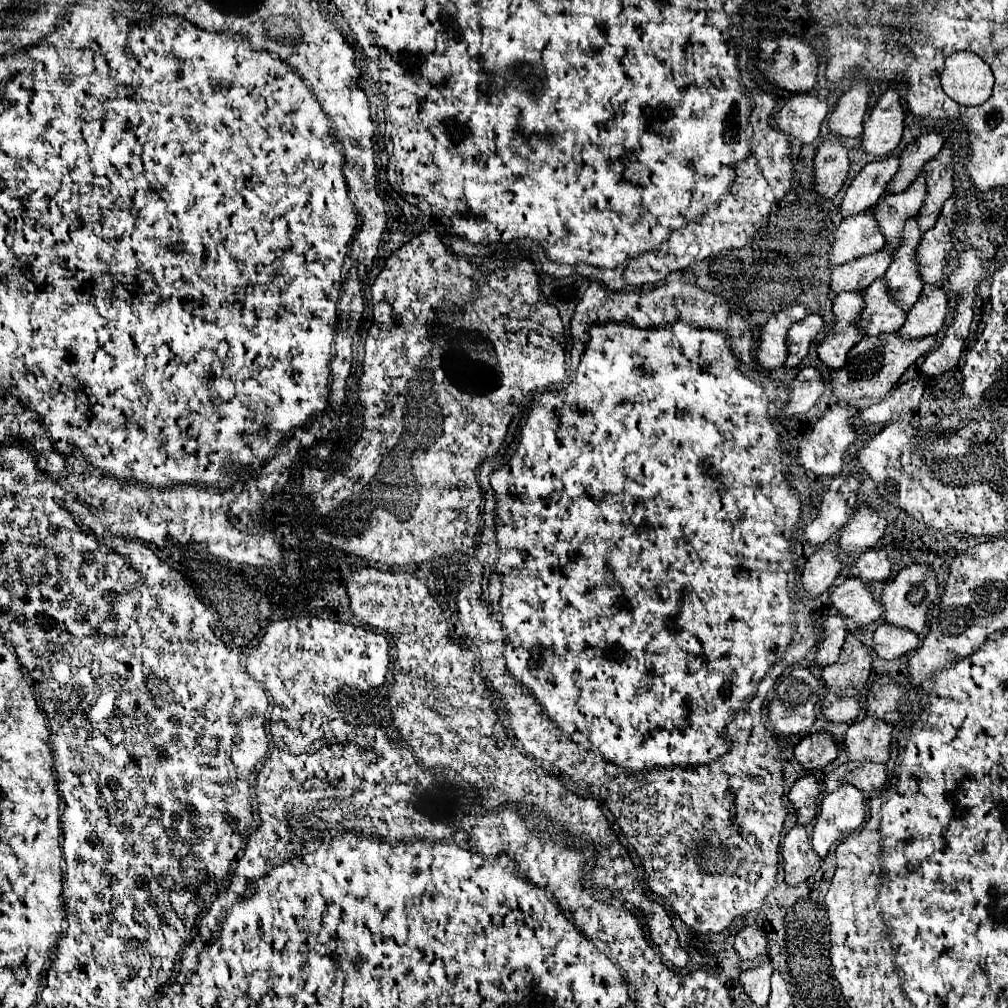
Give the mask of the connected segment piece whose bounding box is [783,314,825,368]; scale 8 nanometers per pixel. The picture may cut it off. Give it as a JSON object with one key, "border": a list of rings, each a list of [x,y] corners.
{"border":[[[807,314],[803,320],[795,322],[787,332],[787,360],[785,368],[797,368],[799,362],[807,356],[809,344],[815,340],[817,332],[823,328],[819,314]]]}

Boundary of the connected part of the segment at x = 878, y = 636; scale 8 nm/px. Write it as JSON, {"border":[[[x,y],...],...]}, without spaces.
{"border":[[[881,624],[875,630],[871,648],[877,652],[879,658],[895,660],[895,658],[901,658],[901,656],[913,652],[917,648],[917,644],[919,644],[919,638],[911,630],[901,630],[897,626]]]}

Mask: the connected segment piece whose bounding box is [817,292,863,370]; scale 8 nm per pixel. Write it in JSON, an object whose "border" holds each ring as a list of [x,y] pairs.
{"border":[[[845,292],[833,300],[833,328],[817,344],[819,360],[829,368],[837,370],[845,364],[847,352],[863,338],[857,324],[857,314],[861,312],[863,292]]]}

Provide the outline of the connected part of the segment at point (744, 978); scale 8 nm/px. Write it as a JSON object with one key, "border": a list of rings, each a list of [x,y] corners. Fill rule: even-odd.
{"border":[[[761,962],[757,968],[745,970],[739,976],[739,984],[745,990],[745,994],[751,998],[753,1004],[765,1006],[769,1000],[769,978],[773,974],[773,968],[769,962]]]}

